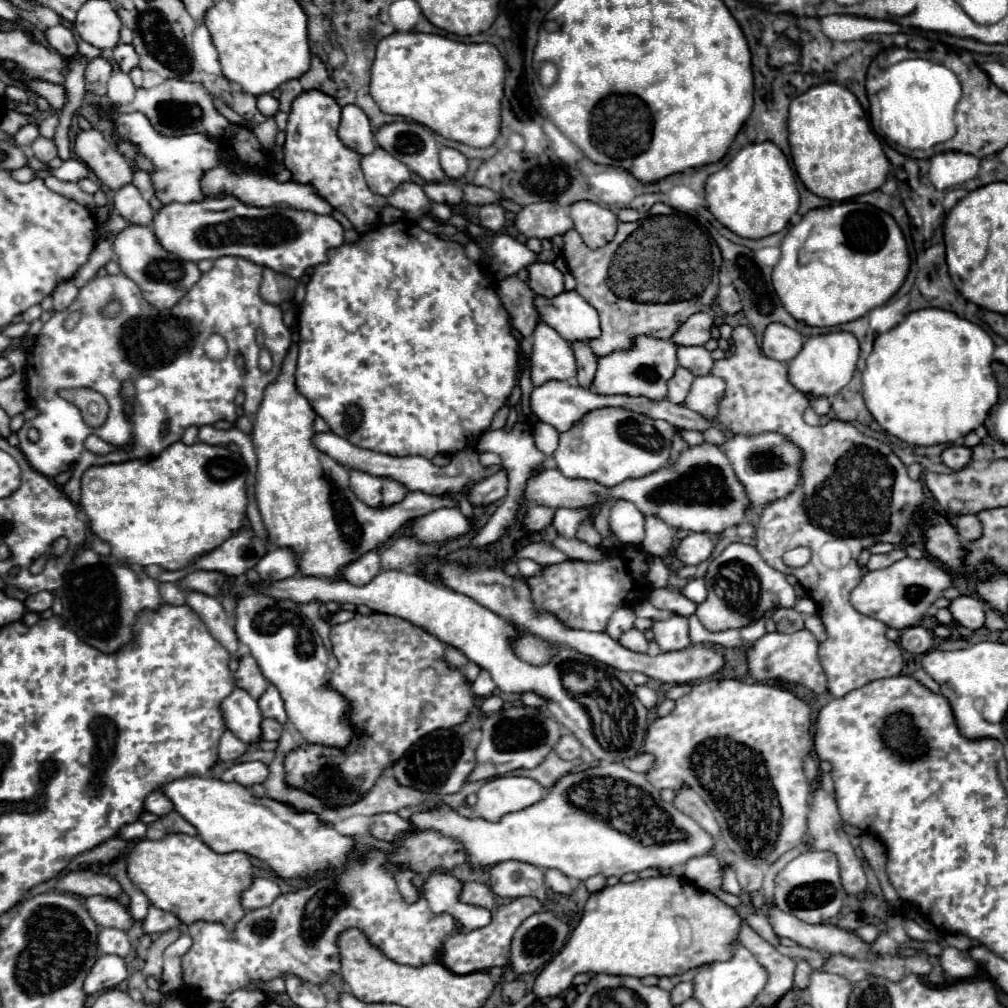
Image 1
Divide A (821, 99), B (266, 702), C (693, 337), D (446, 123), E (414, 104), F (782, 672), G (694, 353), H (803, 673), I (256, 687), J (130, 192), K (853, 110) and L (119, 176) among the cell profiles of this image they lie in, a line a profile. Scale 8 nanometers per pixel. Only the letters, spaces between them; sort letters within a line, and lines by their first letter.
A K
B
C
D E
F H
G
I
J
L

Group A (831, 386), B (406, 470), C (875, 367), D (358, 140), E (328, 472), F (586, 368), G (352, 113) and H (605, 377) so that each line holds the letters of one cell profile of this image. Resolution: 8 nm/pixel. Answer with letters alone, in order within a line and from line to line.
A
B
C
D G
E
F
H

